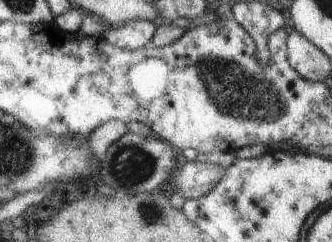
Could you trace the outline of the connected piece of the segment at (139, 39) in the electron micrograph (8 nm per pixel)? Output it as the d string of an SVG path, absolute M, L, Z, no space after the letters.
M136 19L116 27L105 26L100 37L118 48L134 50L148 46L156 29L157 23Z

